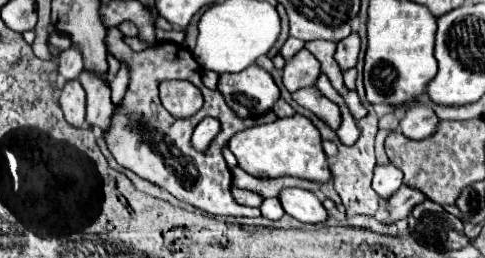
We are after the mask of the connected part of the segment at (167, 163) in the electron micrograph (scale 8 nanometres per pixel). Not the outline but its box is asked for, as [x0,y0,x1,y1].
[105,27,277,217]

